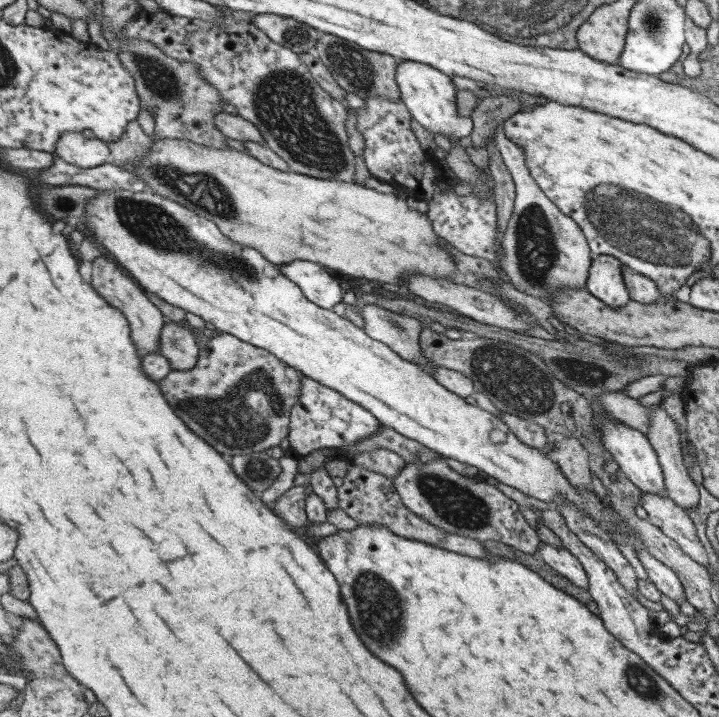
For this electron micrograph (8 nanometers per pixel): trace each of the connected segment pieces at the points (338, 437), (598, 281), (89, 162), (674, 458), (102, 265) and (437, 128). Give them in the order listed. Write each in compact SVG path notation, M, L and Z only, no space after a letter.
M302 376L299 396L289 411L287 434L289 451L298 457L323 448L335 448L335 450L353 448L359 440L365 440L367 436L375 434L382 428L382 424L365 408L305 376Z
M605 254L597 255L591 259L585 289L603 304L621 308L630 301L622 274L619 260Z
M63 132L55 142L53 154L77 168L95 168L100 164L111 162L106 143L95 137L85 138L81 132Z
M649 405L647 407L651 409L652 414L650 415L650 428L646 438L655 451L657 462L662 470L666 496L675 502L679 508L695 508L699 504L699 487L693 483L689 473L687 473L687 468L681 460L681 446L679 446L681 438L679 438L676 425L669 419L662 405Z
M99 256L91 261L91 272L89 274L89 284L94 288L95 292L113 308L119 310L127 324L129 324L129 332L131 332L131 342L135 344L135 351L141 350L146 355L158 353L159 332L163 328L165 322L164 316L159 312L155 304L145 297L142 289L138 284L125 275L122 268L115 266L114 262L108 261L105 257Z
M399 60L395 66L394 79L399 89L400 100L405 105L407 112L429 134L441 134L448 139L449 136L453 136L453 138L469 136L472 129L471 119L468 116L457 115L457 111L455 111L456 88L451 79L443 72L420 62Z

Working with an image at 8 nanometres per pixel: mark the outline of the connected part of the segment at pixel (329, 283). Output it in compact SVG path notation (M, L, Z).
M294 260L279 267L285 278L295 283L303 296L313 304L331 310L337 302L341 302L343 290L339 287L333 274L325 272L325 268L308 260Z

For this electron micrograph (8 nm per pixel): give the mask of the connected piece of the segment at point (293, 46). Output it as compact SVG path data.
M271 14L252 15L250 22L271 42L287 46L295 54L313 52L314 43L321 34L318 30L291 18Z

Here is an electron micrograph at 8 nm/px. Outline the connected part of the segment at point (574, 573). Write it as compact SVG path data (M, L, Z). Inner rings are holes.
M539 542L537 553L540 554L543 562L549 568L553 568L559 576L563 576L569 582L573 582L575 586L583 588L583 592L587 589L587 577L583 567L573 554L569 554L567 549L555 548L555 546Z

